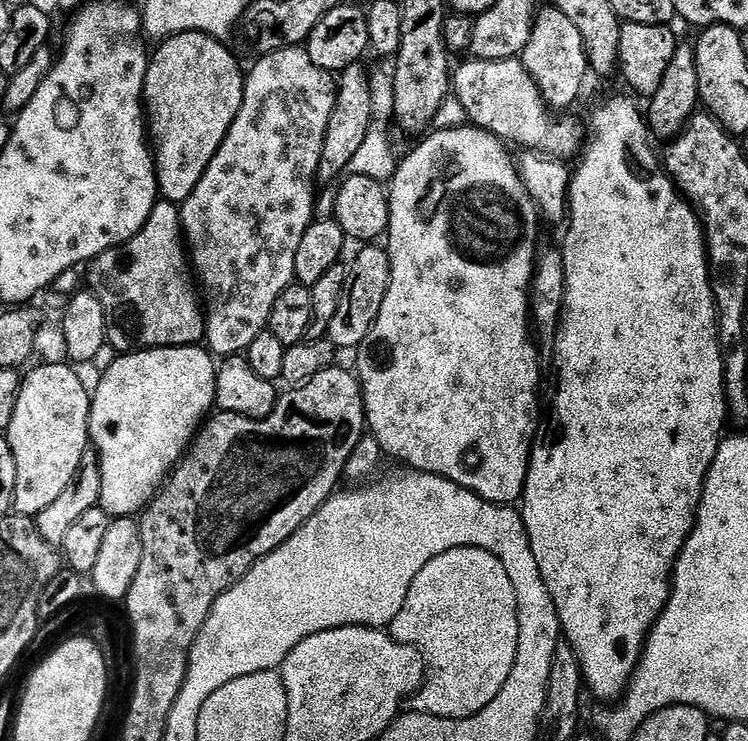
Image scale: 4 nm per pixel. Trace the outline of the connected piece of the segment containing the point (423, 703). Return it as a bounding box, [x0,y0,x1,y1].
[388,547,518,720]

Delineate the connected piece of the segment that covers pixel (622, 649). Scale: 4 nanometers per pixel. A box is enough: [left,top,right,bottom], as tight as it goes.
[522,96,729,702]

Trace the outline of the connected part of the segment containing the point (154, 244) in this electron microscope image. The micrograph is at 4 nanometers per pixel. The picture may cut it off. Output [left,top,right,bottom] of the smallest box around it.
[87,198,204,354]

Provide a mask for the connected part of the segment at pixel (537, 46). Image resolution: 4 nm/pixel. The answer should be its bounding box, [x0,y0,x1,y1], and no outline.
[519,6,590,110]

